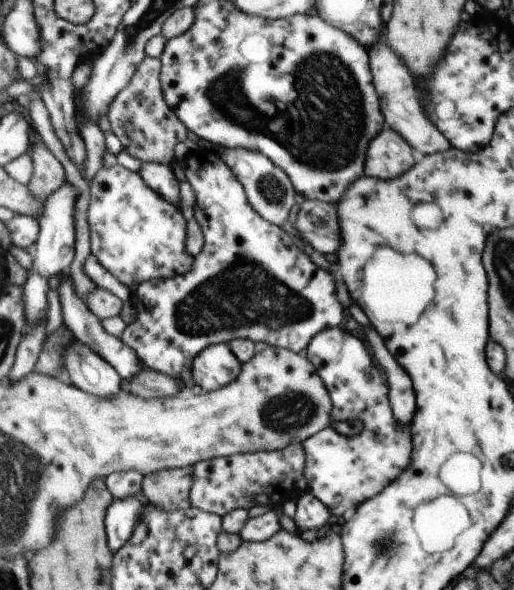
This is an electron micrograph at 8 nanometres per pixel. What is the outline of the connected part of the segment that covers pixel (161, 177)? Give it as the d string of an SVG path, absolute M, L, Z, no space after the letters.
M142 162L139 173L142 178L167 201L180 202L180 181L174 175L173 166Z

